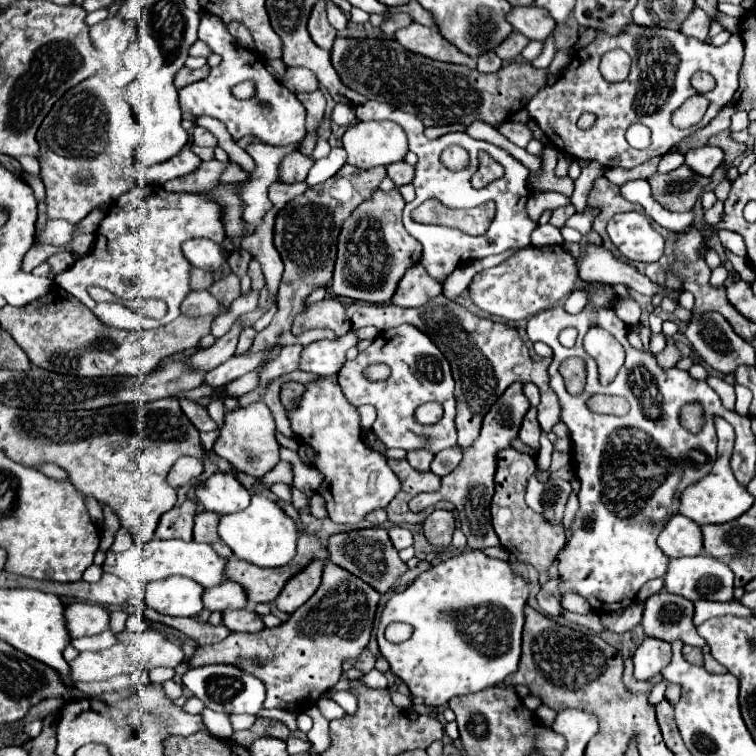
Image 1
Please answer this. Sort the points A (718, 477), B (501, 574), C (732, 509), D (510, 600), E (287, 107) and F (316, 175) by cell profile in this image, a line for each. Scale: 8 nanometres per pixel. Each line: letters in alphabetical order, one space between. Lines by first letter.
A C
B D
E
F

